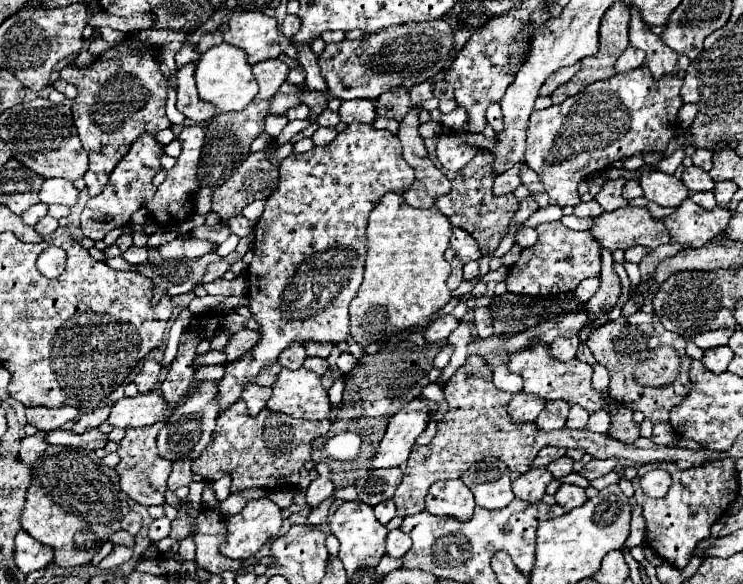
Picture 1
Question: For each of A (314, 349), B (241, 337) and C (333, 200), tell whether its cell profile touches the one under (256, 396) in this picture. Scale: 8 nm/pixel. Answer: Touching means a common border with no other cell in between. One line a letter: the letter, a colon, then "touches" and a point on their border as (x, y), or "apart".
A: apart
B: apart
C: touches (243, 388)

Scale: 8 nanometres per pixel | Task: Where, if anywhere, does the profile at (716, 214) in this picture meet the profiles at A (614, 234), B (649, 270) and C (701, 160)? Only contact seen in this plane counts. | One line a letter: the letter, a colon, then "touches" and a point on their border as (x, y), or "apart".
A: touches (667, 230)
B: touches (681, 243)
C: apart

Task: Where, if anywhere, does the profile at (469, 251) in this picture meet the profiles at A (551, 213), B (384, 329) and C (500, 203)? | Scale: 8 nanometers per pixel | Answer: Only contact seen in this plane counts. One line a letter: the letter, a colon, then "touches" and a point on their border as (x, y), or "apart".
A: apart
B: touches (450, 236)
C: touches (471, 236)

